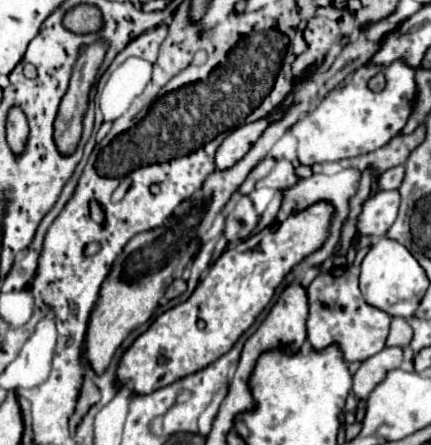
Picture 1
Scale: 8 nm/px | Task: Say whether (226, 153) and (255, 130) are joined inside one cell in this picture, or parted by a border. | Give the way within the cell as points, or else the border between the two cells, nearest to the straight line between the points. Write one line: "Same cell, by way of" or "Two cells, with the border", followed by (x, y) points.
Same cell, by way of (238, 137)

